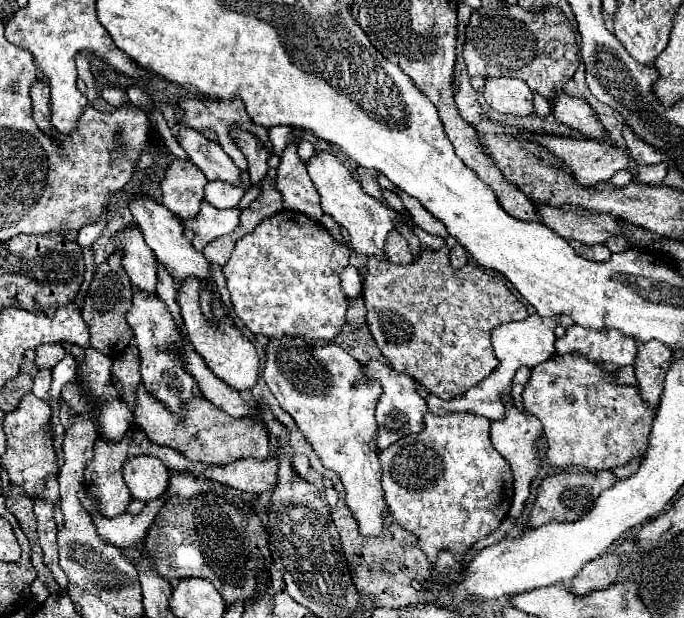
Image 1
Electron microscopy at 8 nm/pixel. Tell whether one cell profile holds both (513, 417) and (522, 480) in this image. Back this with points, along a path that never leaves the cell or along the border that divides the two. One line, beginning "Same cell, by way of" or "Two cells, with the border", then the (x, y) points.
Same cell, by way of (523, 479)

